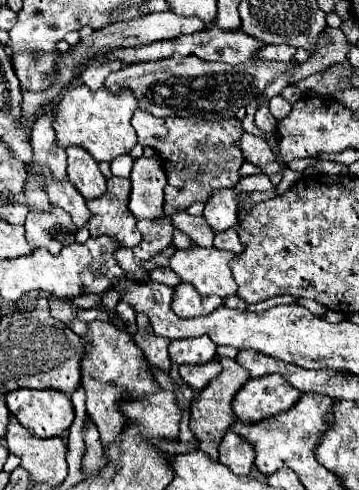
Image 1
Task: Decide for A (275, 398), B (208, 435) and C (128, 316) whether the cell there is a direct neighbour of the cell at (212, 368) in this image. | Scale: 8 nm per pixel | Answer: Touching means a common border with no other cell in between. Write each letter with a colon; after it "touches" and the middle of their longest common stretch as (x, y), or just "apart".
A: apart
B: touches (214, 377)
C: apart

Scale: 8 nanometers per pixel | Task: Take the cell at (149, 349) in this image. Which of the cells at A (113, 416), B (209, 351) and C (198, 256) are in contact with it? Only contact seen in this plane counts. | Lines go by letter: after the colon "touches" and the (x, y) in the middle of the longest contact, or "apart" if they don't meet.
A: touches (140, 350)
B: touches (168, 352)
C: apart

